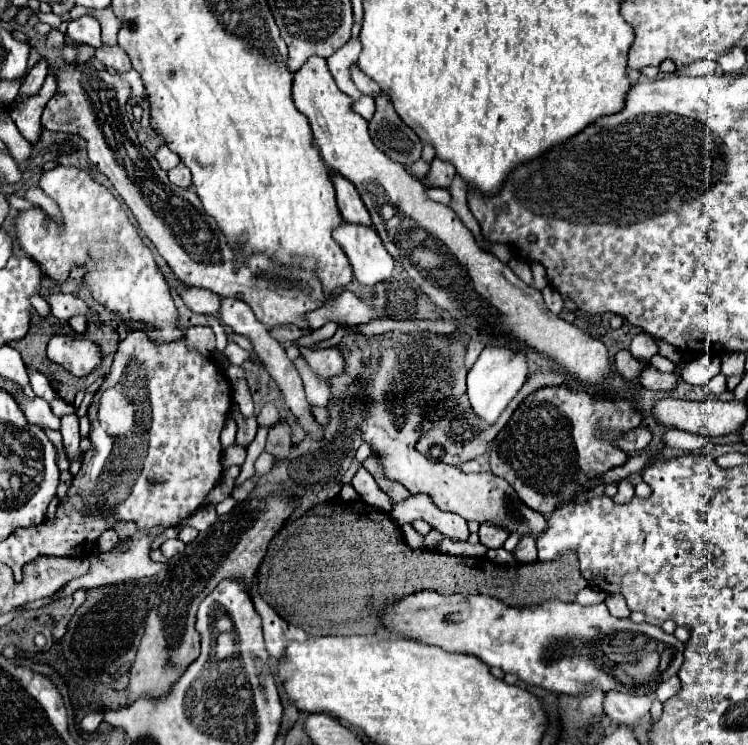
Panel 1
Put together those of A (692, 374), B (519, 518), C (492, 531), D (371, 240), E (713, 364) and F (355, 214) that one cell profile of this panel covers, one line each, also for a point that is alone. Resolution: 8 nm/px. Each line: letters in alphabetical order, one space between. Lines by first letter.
A E
B
C
D
F

